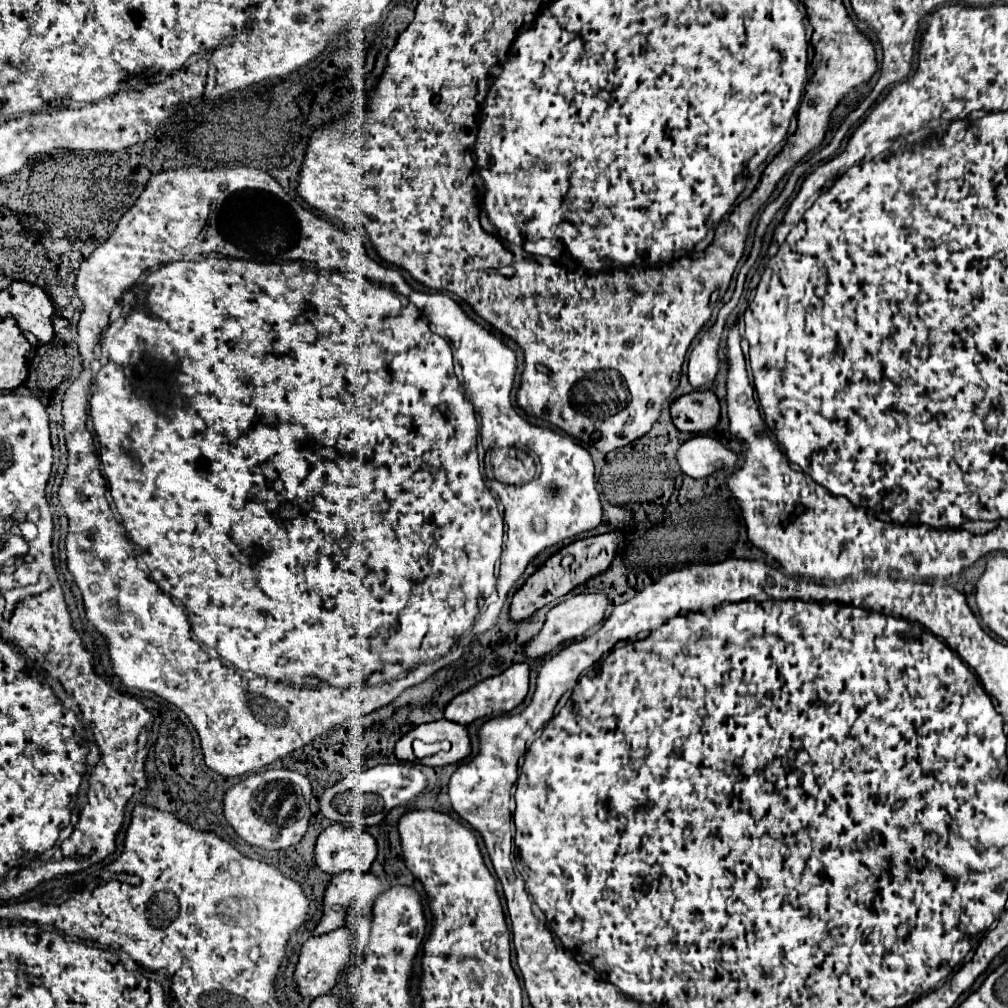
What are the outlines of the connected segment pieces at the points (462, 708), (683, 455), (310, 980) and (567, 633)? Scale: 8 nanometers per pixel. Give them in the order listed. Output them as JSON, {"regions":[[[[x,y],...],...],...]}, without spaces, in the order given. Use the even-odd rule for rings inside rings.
{"regions":[[[[514,664],[508,670],[504,670],[498,676],[486,678],[482,682],[478,682],[476,686],[468,688],[466,692],[458,694],[456,698],[452,698],[446,708],[444,708],[444,718],[450,722],[456,722],[460,726],[468,726],[470,722],[496,714],[496,712],[510,712],[512,708],[516,708],[518,704],[522,704],[522,700],[526,698],[528,692],[528,664]]],[[[694,436],[686,440],[678,452],[676,460],[680,470],[690,478],[704,478],[716,472],[716,462],[724,462],[726,466],[734,466],[736,456],[710,436]]],[[[338,928],[338,930],[332,930],[328,934],[308,938],[302,944],[300,958],[298,958],[296,970],[294,970],[296,992],[300,996],[310,996],[310,998],[328,994],[336,986],[342,968],[350,964],[350,954],[352,954],[352,946],[350,946],[350,932],[348,932],[348,928]],[[308,974],[314,974],[314,976],[308,976]]],[[[574,594],[574,596],[568,596],[566,600],[558,602],[558,604],[546,614],[544,628],[524,646],[524,658],[526,658],[526,660],[542,658],[542,656],[550,654],[550,652],[554,652],[560,644],[564,644],[564,642],[568,642],[568,640],[576,640],[578,636],[586,634],[588,628],[594,628],[598,622],[602,622],[606,604],[608,604],[608,600],[606,600],[602,594]]]]}

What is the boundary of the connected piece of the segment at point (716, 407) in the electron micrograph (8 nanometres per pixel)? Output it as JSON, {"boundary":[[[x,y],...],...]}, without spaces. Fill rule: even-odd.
{"boundary":[[[694,390],[670,404],[670,416],[680,432],[706,432],[720,420],[720,404],[714,392]]]}

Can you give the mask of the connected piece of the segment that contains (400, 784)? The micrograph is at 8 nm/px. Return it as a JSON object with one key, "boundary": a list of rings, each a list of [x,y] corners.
{"boundary":[[[380,764],[366,772],[352,772],[344,780],[326,788],[320,796],[320,814],[332,822],[352,826],[374,826],[398,804],[412,802],[426,786],[426,776],[412,764]]]}

